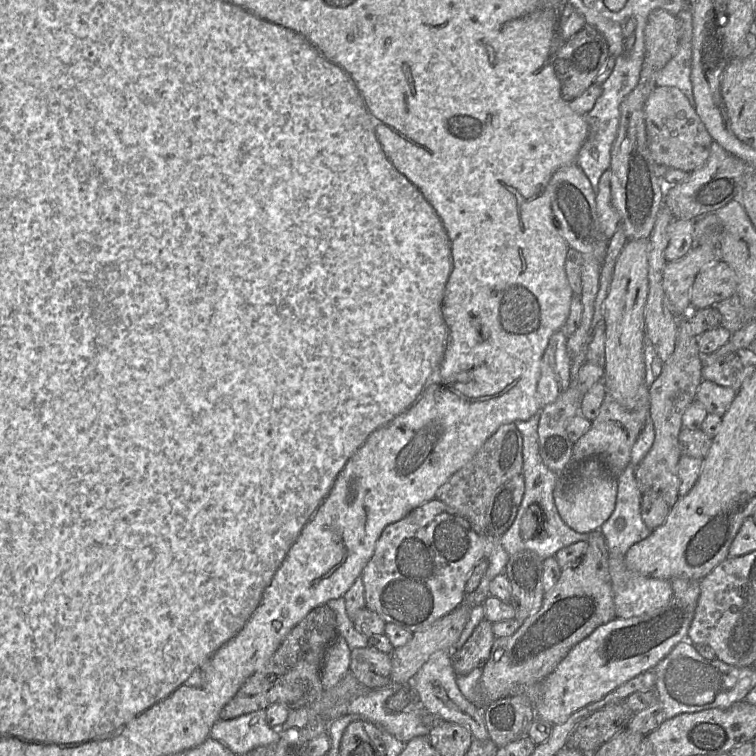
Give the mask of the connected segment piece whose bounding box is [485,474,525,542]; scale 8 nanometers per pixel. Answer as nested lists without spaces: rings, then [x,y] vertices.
[[[519,474],[494,492],[486,512],[485,535],[490,541],[497,542],[512,525],[524,490],[524,477]]]

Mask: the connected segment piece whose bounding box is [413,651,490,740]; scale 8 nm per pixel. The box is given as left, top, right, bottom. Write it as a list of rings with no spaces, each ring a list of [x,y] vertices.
[[[437,651],[434,653],[419,669],[413,679],[420,695],[422,707],[428,713],[444,722],[467,727],[474,739],[487,740],[490,738],[485,724],[484,710],[468,701],[458,687],[451,652]]]

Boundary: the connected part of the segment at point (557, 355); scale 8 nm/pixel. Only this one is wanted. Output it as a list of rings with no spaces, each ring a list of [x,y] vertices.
[[[562,328],[554,332],[542,355],[536,399],[540,410],[554,402],[570,384],[571,359]]]

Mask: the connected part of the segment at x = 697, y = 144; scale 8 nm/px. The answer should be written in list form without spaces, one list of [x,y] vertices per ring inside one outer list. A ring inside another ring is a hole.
[[[656,86],[645,103],[644,114],[647,144],[655,163],[688,173],[705,164],[714,140],[681,90]]]

